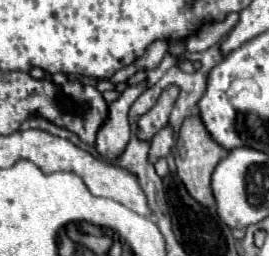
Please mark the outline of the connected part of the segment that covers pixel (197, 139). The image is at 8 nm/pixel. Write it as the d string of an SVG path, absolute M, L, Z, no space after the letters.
M191 116L183 122L183 126L177 134L177 156L175 156L177 176L187 186L189 194L207 208L215 208L215 198L211 192L211 174L213 174L215 166L219 164L219 160L225 156L227 156L227 150L211 138L211 134L207 132L207 128L199 116Z

